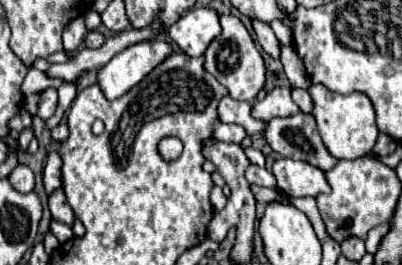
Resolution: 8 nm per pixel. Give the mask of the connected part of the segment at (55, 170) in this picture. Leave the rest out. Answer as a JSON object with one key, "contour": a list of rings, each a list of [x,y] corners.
{"contour":[[[50,152],[48,154],[48,162],[46,162],[46,168],[44,168],[44,190],[46,194],[52,194],[56,188],[62,186],[62,160],[56,152]]]}

